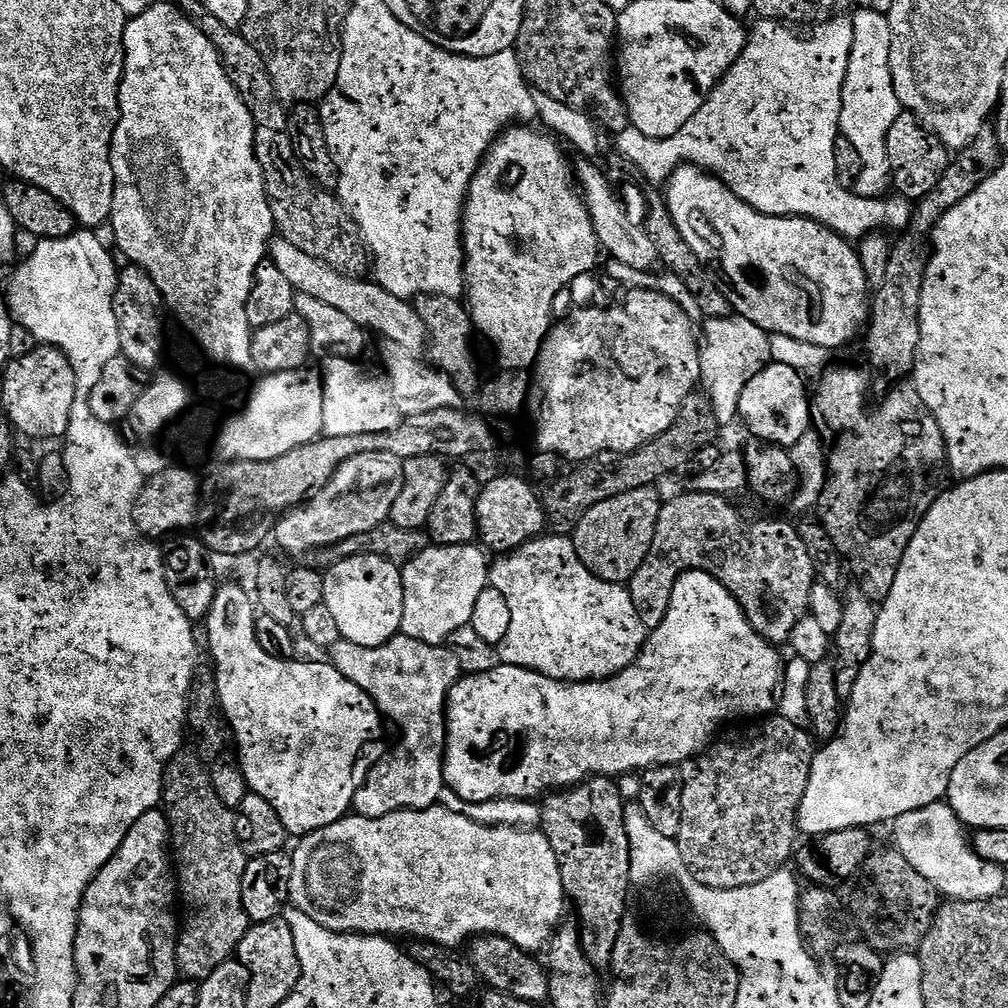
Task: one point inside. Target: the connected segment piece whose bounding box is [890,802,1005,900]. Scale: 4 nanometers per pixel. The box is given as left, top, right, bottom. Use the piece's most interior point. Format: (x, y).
(933, 840)

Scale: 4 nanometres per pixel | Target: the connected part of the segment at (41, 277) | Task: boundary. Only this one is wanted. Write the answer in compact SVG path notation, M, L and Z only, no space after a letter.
M79 229L73 232L70 236L62 239L46 239L39 241L34 252L29 256L28 260L15 272L9 286L8 286L8 306L13 320L20 324L18 325L23 331L35 337L37 343L56 347L59 350L68 354L68 359L71 361L73 368L76 369L76 390L75 390L75 404L74 410L71 412L72 420L79 420L84 415L92 414L91 397L94 388L98 386L101 381L102 374L105 368L108 367L114 360L121 355L121 336L119 326L119 312L116 308L116 290L117 278L119 276L118 264L114 262L113 253L105 250L103 245L99 243L94 231L89 229Z

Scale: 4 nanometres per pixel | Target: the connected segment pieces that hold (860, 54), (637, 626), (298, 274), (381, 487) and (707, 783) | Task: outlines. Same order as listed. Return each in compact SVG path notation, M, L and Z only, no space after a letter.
M874 10L853 13L852 29L854 44L851 46L850 66L843 86L840 130L841 135L856 146L862 158L862 170L853 188L854 193L867 200L877 200L883 199L891 189L892 171L886 138L889 137L890 127L902 115L900 99L894 91L893 75L890 72L893 32L887 15L883 11Z
M545 534L515 552L501 555L491 565L490 584L510 606L510 631L498 645L501 664L534 670L546 678L583 684L586 680L607 680L629 668L644 649L649 629L636 617L632 593L625 585L611 584L586 570L571 539L564 534Z
M283 238L271 241L270 258L300 296L318 298L318 302L326 302L326 306L334 306L334 310L342 310L342 314L354 318L358 326L362 326L372 334L381 332L388 339L389 345L405 352L416 354L419 353L419 348L421 351L425 347L426 333L419 311L409 301L387 292L381 284L368 278L342 276L328 264L310 258L310 254L302 254L298 246L290 246L290 242L286 242Z
M358 454L344 464L338 473L320 492L307 502L280 516L274 529L274 540L284 552L300 556L311 554L318 548L354 538L354 534L366 534L374 526L385 523L392 515L394 498L402 490L404 461L393 454Z
M779 714L769 715L753 724L756 724L753 728L744 728L737 736L732 736L729 740L717 739L707 750L693 756L690 760L685 760L678 772L682 784L682 830L678 837L682 859L689 867L690 874L702 886L710 886L714 890L734 890L742 886L754 886L754 882L766 882L766 878L770 878L787 865L784 864L787 860L789 863L793 859L794 849L797 847L798 825L796 819L798 810L802 806L802 794L806 794L806 782L810 778L812 758L818 751L813 733L807 727L790 722L785 716Z

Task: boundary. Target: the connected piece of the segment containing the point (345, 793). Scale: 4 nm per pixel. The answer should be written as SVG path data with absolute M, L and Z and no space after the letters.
M221 583L217 587L214 606L206 617L206 625L208 624L208 648L212 651L210 663L216 670L220 708L224 719L228 721L231 735L234 737L234 748L236 744L237 750L235 749L235 751L238 753L240 769L248 783L249 793L253 796L266 798L266 802L270 802L270 806L274 806L274 810L278 810L278 818L282 818L282 826L286 826L289 837L303 838L312 832L322 830L334 822L344 819L345 816L352 812L354 794L358 787L356 763L360 760L360 751L367 744L372 744L379 738L380 731L383 730L384 724L386 725L386 720L380 711L380 707L370 698L370 694L366 694L366 690L362 690L362 686L354 686L354 682L350 682L350 678L346 678L346 674L342 674L330 662L319 664L316 660L304 661L303 658L295 660L270 658L270 654L266 654L266 650L262 650L262 642L258 642L258 634L256 633L257 615L258 608L250 595L249 589L247 592L240 584Z

